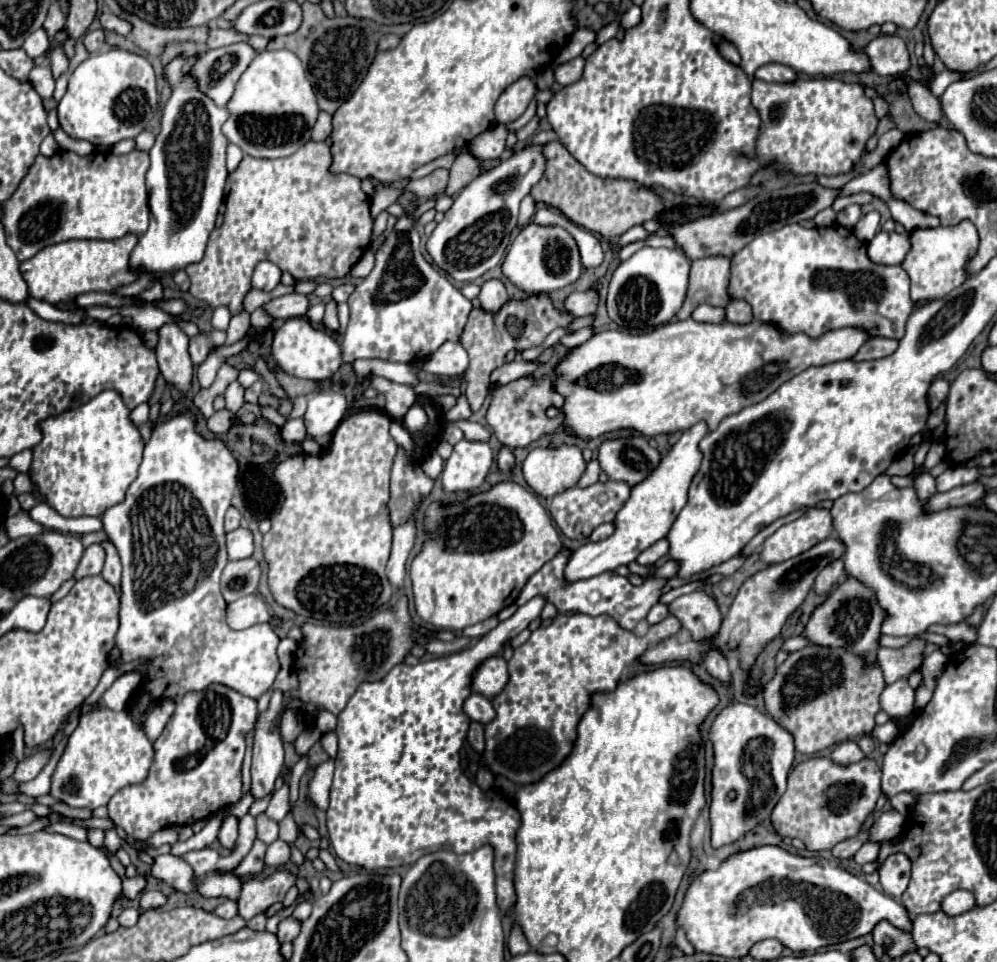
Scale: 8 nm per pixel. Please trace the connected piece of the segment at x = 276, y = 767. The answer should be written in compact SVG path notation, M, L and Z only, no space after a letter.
M274 691L270 705L260 713L254 731L254 753L252 753L252 795L260 799L268 795L284 767L284 749L278 727L278 717L284 711L282 693Z

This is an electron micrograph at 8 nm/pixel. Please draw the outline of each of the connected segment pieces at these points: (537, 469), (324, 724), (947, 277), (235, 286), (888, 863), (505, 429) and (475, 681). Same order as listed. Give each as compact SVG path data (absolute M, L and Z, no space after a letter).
M562 445L558 449L536 447L522 463L526 483L544 499L576 487L584 469L586 461L582 459L582 451L570 445Z
M320 710L316 719L316 727L321 734L336 730L337 717L326 710Z
M968 219L952 227L938 225L938 227L914 229L910 233L910 251L900 265L912 281L912 301L930 303L946 297L952 289L960 287L970 277L966 271L966 263L976 255L978 243L980 243L978 229Z
M310 141L308 145L302 145L294 155L288 155L288 157L282 157L282 159L256 159L256 157L248 157L244 155L244 159L240 161L240 165L228 175L228 181L226 181L226 213L224 213L224 223L220 229L214 229L212 231L212 237L208 241L208 249L202 257L202 261L198 263L192 263L186 267L186 273L190 277L190 295L194 297L242 297L248 293L250 289L250 277L252 277L252 271L254 267L268 259L272 261L274 265L278 265L282 271L288 271L292 273L294 279L316 279L316 277L344 277L352 265L362 257L362 253L368 249L368 243L370 243L370 233L372 233L372 219L370 219L370 199L368 195L362 191L360 187L360 179L358 177L352 177L352 175L332 175L328 171L332 163L332 155L330 155L330 147L328 143L322 143L322 141Z
M892 853L884 859L884 863L880 865L878 873L880 873L880 883L884 887L884 891L890 897L900 897L910 881L910 871L912 871L912 861L904 855L904 853Z
M518 379L518 381L512 381L512 383L496 389L492 405L490 405L488 415L486 415L486 421L490 423L492 431L496 433L498 441L502 445L506 445L506 447L526 447L532 441L540 439L542 435L550 435L552 431L556 431L562 425L560 415L556 419L548 419L546 413L544 413L544 409L548 405L560 407L562 401L564 399L550 389L546 379L538 379L538 381Z
M490 657L484 663L480 663L472 675L472 691L492 699L500 689L504 689L508 681L508 669L506 661L502 657Z

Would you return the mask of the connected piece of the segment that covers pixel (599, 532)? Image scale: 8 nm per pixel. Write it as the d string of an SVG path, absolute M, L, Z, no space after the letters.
M604 523L604 525L596 527L596 529L594 529L594 533L590 535L590 541L600 541L600 539L606 539L606 537L610 537L610 535L614 533L614 529L616 529L616 525L614 525L614 523Z

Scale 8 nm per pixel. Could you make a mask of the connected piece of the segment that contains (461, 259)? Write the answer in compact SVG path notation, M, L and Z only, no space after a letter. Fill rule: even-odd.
M532 143L470 181L454 199L454 205L444 213L444 219L436 225L434 233L428 237L426 249L434 263L452 279L464 283L482 277L488 269L498 265L498 261L504 257L510 233L518 223L520 201L542 179L544 169L544 145Z

